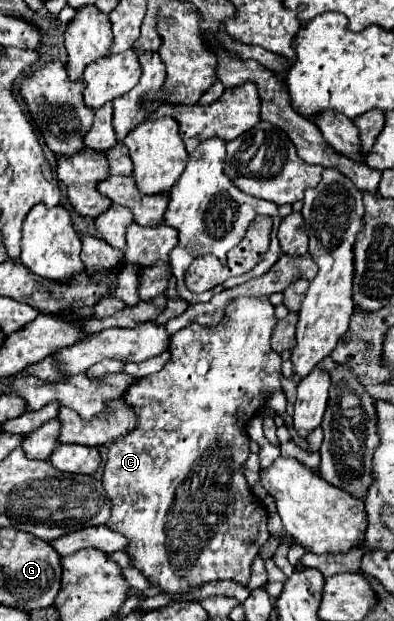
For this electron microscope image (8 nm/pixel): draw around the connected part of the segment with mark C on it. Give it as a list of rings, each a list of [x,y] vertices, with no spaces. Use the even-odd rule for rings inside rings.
[[[239,297],[239,299],[235,299],[233,303],[227,305],[225,319],[219,325],[203,327],[203,325],[197,325],[197,323],[191,323],[191,325],[183,327],[181,331],[177,331],[171,337],[171,343],[169,343],[171,361],[159,373],[143,377],[135,385],[131,385],[129,391],[125,393],[125,397],[123,397],[129,403],[129,407],[135,409],[137,427],[129,435],[115,439],[109,445],[109,451],[107,451],[101,483],[103,483],[103,487],[109,495],[109,501],[113,503],[113,511],[111,511],[111,517],[105,525],[111,531],[117,531],[117,533],[121,533],[129,539],[129,547],[125,549],[125,553],[129,555],[131,565],[137,571],[141,571],[141,575],[145,575],[151,585],[157,585],[157,587],[161,587],[163,593],[171,595],[173,597],[171,603],[185,605],[185,603],[195,601],[195,599],[185,597],[183,589],[201,587],[201,585],[211,583],[211,581],[229,579],[229,581],[235,581],[239,585],[247,585],[249,579],[251,579],[251,565],[253,565],[255,557],[259,555],[261,545],[269,539],[267,511],[261,509],[261,501],[247,489],[247,483],[245,483],[245,477],[243,477],[243,463],[249,457],[249,437],[245,435],[245,427],[247,427],[249,419],[265,405],[265,401],[267,401],[265,391],[281,389],[281,379],[283,379],[283,375],[281,375],[281,357],[269,345],[271,331],[277,323],[277,319],[273,315],[273,309],[275,307],[269,303],[267,297]]]

